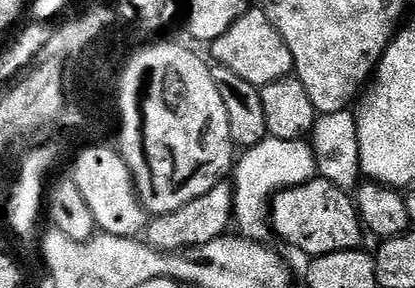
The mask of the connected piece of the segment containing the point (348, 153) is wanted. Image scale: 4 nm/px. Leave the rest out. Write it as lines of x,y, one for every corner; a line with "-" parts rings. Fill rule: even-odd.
350,111
324,112
316,119
309,131
309,141
311,148
306,143
306,139
298,140
272,140
264,138
259,143
254,144
252,148
246,149
242,153
243,157
236,159
233,164
233,173
235,172
235,184
233,183
233,224
239,228
238,235
247,237
248,240
266,241
269,236
269,197
285,188
291,188
293,185
303,183
312,179
318,173
320,177
329,182
333,182
338,188
351,190
356,187
361,176
359,167
359,147
356,144
355,118

